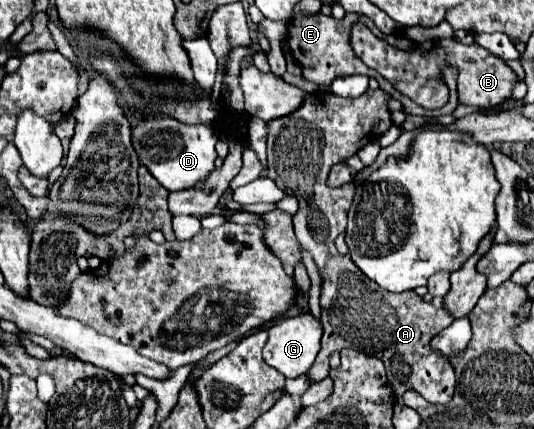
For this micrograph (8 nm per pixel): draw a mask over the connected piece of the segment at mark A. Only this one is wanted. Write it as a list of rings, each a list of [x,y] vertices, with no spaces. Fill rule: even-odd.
[[[381,88],[367,90],[353,100],[329,92],[305,96],[295,112],[275,118],[267,126],[267,176],[289,196],[299,198],[299,210],[293,218],[297,240],[313,256],[323,278],[323,340],[321,352],[307,372],[311,380],[317,382],[329,376],[329,358],[333,352],[353,348],[383,360],[395,396],[417,390],[429,402],[447,404],[455,390],[455,370],[449,360],[441,360],[441,356],[429,348],[429,340],[447,328],[453,318],[445,310],[437,310],[433,304],[421,300],[415,290],[401,294],[385,292],[353,264],[351,256],[341,256],[335,246],[335,238],[345,232],[355,186],[343,184],[335,190],[327,188],[329,170],[343,158],[357,154],[367,142],[379,140],[381,134],[393,126],[389,100],[391,96]]]

